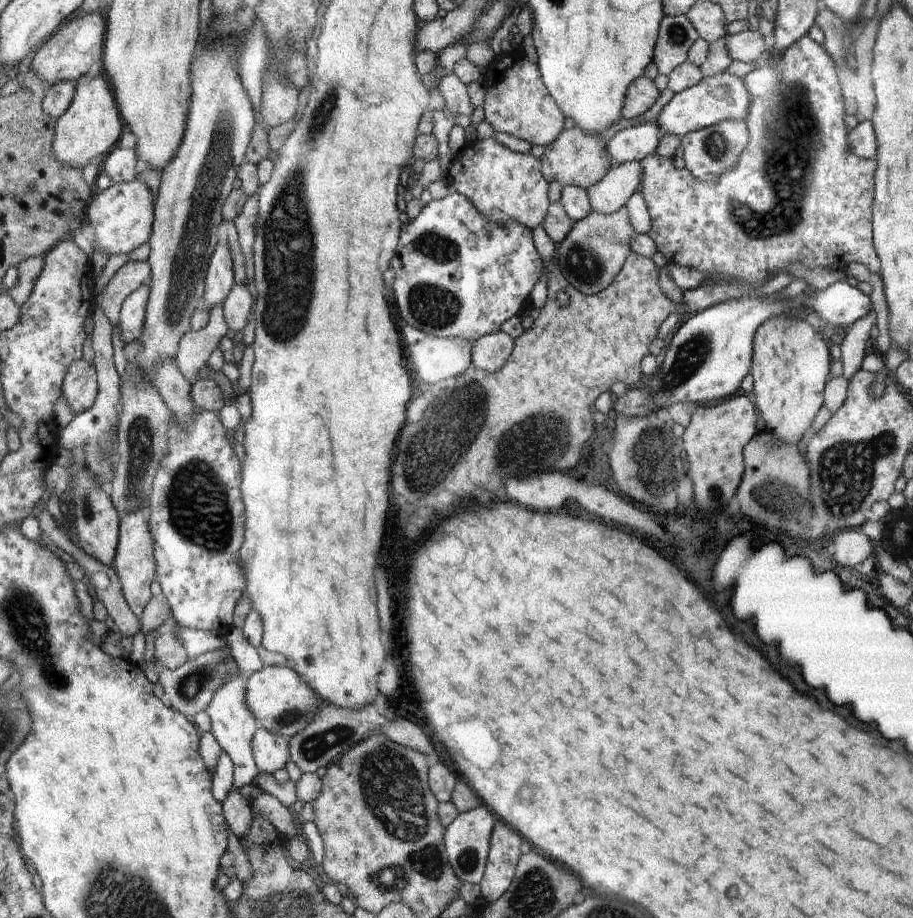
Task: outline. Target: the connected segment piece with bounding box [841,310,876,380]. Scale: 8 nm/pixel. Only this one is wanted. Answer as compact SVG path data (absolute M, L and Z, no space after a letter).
M872 310L846 328L841 344L841 361L843 376L847 380L861 368L862 359L866 356L867 340L874 324L876 324L876 313Z

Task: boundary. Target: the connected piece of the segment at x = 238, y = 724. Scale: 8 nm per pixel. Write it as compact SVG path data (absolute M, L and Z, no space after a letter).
M239 669L234 678L228 679L214 693L214 697L207 706L207 713L211 720L211 733L216 737L220 748L228 754L233 762L233 786L236 789L248 784L254 784L256 776L261 770L255 763L252 750L252 739L259 729L256 719L245 703L245 682L248 673Z

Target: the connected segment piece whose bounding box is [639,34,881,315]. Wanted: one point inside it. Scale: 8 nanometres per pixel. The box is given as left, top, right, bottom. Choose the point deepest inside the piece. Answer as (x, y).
(797, 194)

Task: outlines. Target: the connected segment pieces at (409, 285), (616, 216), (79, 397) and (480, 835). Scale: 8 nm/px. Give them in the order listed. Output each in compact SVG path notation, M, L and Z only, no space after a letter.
M451 191L451 194L443 199L432 199L423 207L422 212L415 219L404 223L402 230L400 230L398 248L396 248L394 258L392 258L392 270L396 272L392 292L394 292L394 300L396 300L396 306L398 306L398 312L400 312L400 316L402 316L402 320L404 320L408 326L431 337L460 337L471 342L481 336L500 331L500 326L502 326L506 320L510 320L512 316L519 315L529 306L530 292L532 292L532 288L536 286L536 282L538 282L542 274L543 260L534 247L534 239L532 239L532 237L532 231L522 226L519 222L509 221L506 225L495 225L487 221L485 217L474 208L474 205L460 193Z
M626 206L612 214L592 210L585 219L573 224L568 236L558 246L558 266L563 277L578 292L585 295L598 294L610 286L622 270L629 254L633 252L630 249L630 240L638 234L630 224L628 213Z
M83 358L70 364L61 384L61 392L75 415L94 404L97 388L95 368Z
M480 804L472 810L458 813L458 816L445 829L444 842L448 857L448 862L454 874L462 882L472 882L480 884L482 880L487 856L489 853L489 840L497 817L492 812Z

